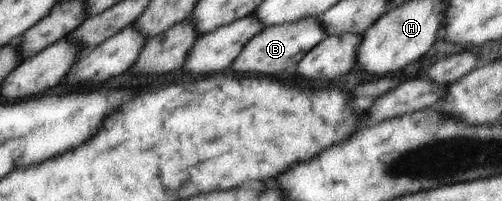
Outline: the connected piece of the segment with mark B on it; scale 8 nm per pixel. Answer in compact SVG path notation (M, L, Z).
M316 16L300 18L292 23L268 26L244 46L243 51L233 61L232 69L244 75L252 73L252 75L268 75L268 77L278 77L280 71L280 79L286 79L294 75L303 57L327 37L327 29Z

